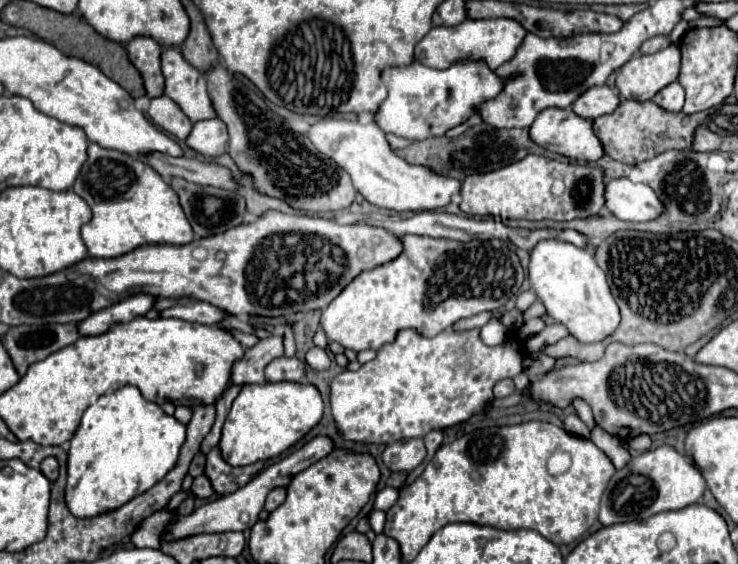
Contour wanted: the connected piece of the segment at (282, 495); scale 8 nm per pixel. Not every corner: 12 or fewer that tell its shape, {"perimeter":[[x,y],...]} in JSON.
{"perimeter":[[274,489],[266,497],[266,511],[274,511],[286,499],[286,489]]}

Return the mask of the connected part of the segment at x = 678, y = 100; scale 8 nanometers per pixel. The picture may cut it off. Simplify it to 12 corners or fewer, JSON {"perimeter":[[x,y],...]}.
{"perimeter":[[678,81],[660,89],[654,99],[666,111],[682,111],[684,89]]}

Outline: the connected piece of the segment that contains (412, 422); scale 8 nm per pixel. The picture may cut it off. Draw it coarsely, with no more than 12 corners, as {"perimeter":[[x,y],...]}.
{"perimeter":[[402,329],[330,389],[338,433],[396,443],[486,413],[524,341]]}

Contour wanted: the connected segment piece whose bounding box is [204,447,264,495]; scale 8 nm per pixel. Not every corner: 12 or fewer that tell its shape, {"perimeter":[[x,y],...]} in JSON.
{"perimeter":[[214,447],[206,455],[204,473],[218,495],[244,487],[262,461],[232,467]]}

